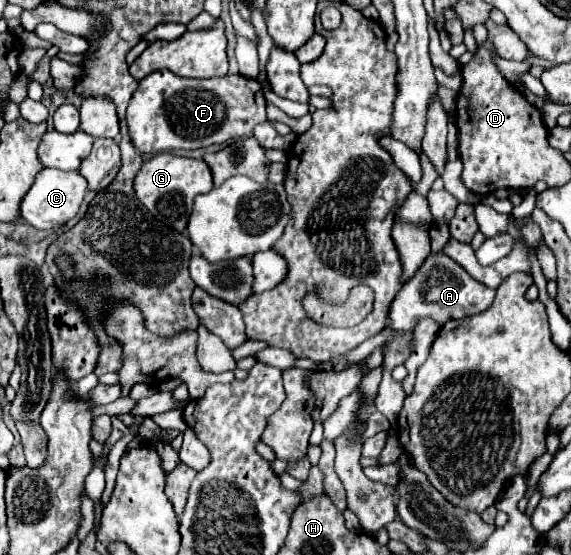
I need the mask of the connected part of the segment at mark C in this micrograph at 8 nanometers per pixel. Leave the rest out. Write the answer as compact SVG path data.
M44 168L36 176L28 194L24 196L24 200L20 204L20 214L28 224L32 224L40 230L62 226L78 214L78 208L84 200L86 190L88 190L88 182L80 172L64 172L64 170L56 170L56 168Z

